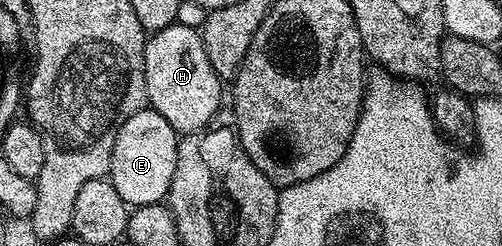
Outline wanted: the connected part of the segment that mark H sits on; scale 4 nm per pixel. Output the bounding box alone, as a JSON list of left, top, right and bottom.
[144,24,222,136]

